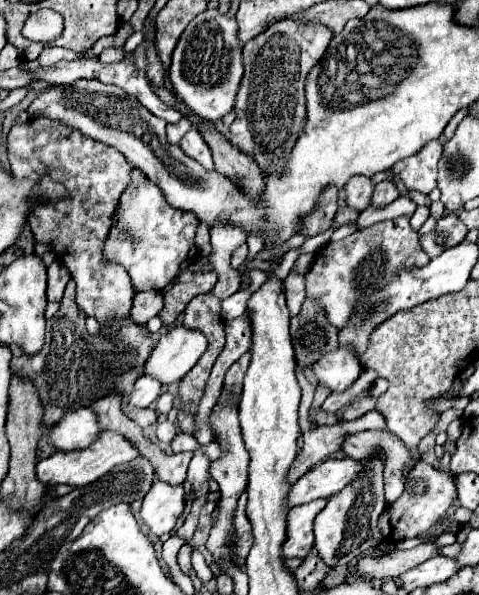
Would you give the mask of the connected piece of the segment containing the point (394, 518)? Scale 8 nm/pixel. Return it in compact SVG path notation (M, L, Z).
M416 464L416 468L412 470L412 478L424 480L426 492L422 496L412 496L412 494L404 492L394 504L390 504L386 508L388 522L390 522L390 540L394 540L394 542L404 540L404 538L416 538L418 534L424 534L428 528L432 528L436 522L440 522L444 518L446 510L450 508L450 504L456 498L456 480L448 472L442 472L428 464Z

